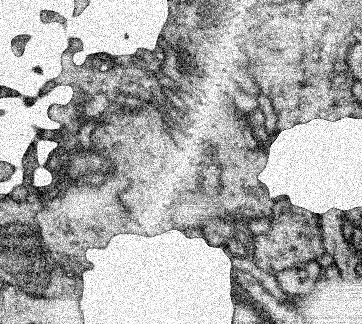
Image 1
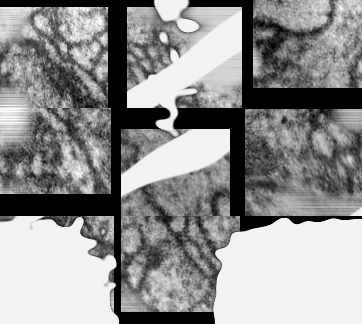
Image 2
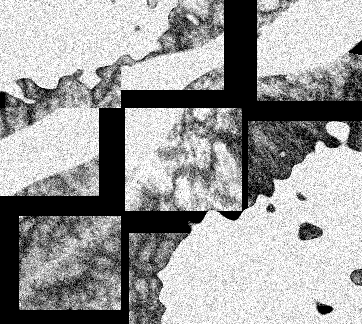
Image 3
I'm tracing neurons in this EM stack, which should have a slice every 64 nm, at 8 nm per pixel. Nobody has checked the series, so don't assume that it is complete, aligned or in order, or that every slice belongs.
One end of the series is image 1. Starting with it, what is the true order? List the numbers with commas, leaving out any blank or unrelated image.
1, 2, 3

